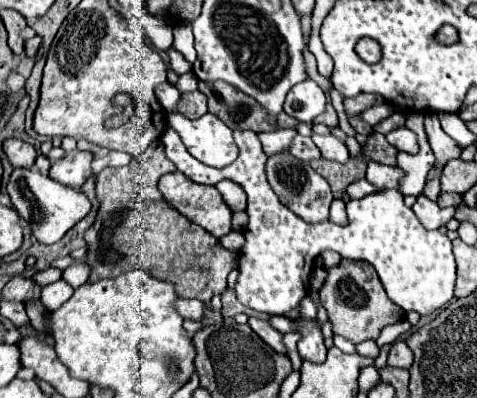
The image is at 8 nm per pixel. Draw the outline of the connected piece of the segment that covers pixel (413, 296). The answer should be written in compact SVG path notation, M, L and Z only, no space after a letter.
M168 122L163 130L163 135L161 135L161 143L165 147L165 155L191 181L201 183L201 185L215 185L217 181L229 179L245 191L245 195L247 195L247 209L245 211L247 211L249 221L247 221L247 227L243 231L245 245L239 249L239 277L235 283L237 299L245 307L255 309L259 313L267 313L267 315L285 315L287 311L295 309L299 305L299 301L309 293L309 277L311 277L311 271L315 265L315 257L325 249L337 251L345 259L361 259L361 261L371 263L375 267L383 287L387 289L389 299L405 311L415 311L419 315L431 315L433 311L445 307L453 299L455 259L451 253L451 241L447 239L447 235L441 235L439 231L427 231L419 223L413 209L403 203L403 195L397 189L387 189L383 193L367 195L359 201L353 201L353 199L347 201L347 225L337 225L331 219L327 219L323 223L307 223L299 215L289 211L277 199L273 189L269 187L269 183L265 179L267 155L261 151L261 143L259 143L255 133L239 131L239 129L235 131L235 145L239 147L239 157L223 169L209 167L209 165L193 159L193 155L189 155L189 151L181 143L179 135L173 131Z

